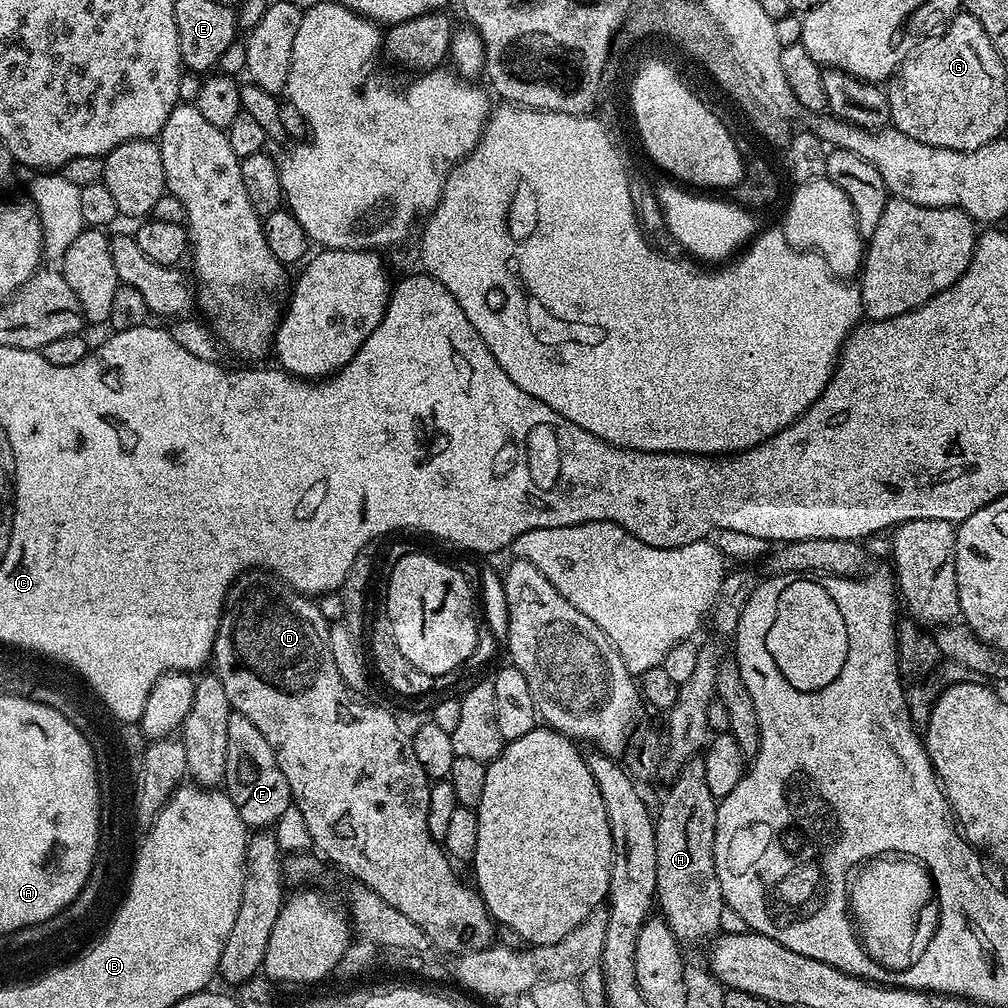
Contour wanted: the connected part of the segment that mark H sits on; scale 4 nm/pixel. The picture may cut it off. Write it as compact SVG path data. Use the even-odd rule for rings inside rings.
M703 759L688 760L674 781L664 805L654 816L656 825L656 899L659 915L685 945L696 944L703 936L715 937L721 931L722 910L726 907L722 886L714 866L717 797L706 790ZM684 788L698 788L687 792Z

